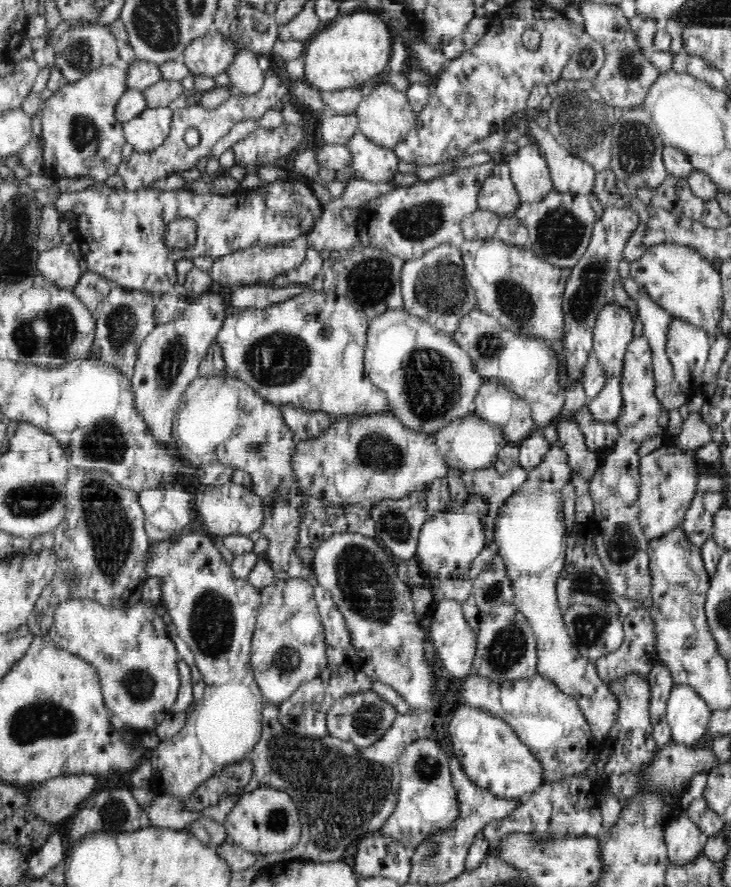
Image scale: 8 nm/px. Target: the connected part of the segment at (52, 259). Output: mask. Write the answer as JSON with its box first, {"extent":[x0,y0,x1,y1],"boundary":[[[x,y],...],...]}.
{"extent":[37,245,82,290],"boundary":[[[56,245],[50,250],[39,252],[37,273],[53,281],[60,288],[74,290],[82,276],[78,262],[74,252]]]}

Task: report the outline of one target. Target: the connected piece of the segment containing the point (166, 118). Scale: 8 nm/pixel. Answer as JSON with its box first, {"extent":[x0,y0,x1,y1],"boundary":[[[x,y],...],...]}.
{"extent":[123,107,172,152],"boundary":[[[146,107],[136,118],[123,122],[123,133],[133,152],[152,152],[162,146],[170,130],[172,115],[170,107]]]}

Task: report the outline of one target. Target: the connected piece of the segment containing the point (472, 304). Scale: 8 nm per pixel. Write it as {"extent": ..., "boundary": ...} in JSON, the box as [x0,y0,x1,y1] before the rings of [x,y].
{"extent":[401,245,478,338],"boundary":[[[456,245],[432,248],[423,258],[406,261],[401,273],[404,310],[454,338],[460,322],[478,308],[475,291],[467,283],[462,254]]]}

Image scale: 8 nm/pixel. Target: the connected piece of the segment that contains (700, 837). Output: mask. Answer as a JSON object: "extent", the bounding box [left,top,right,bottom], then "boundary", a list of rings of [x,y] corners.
{"extent":[664,815,708,867],"boundary":[[[681,815],[670,823],[664,840],[670,864],[682,867],[694,864],[696,858],[704,855],[708,837],[690,817]]]}

